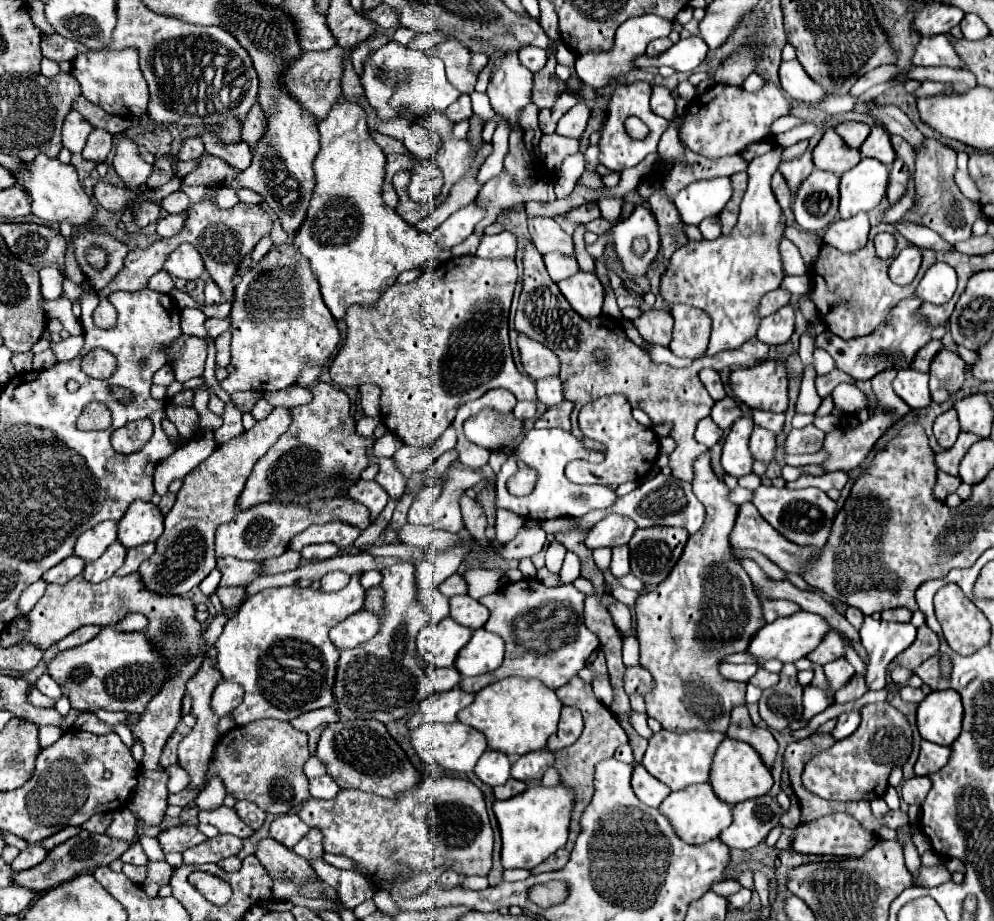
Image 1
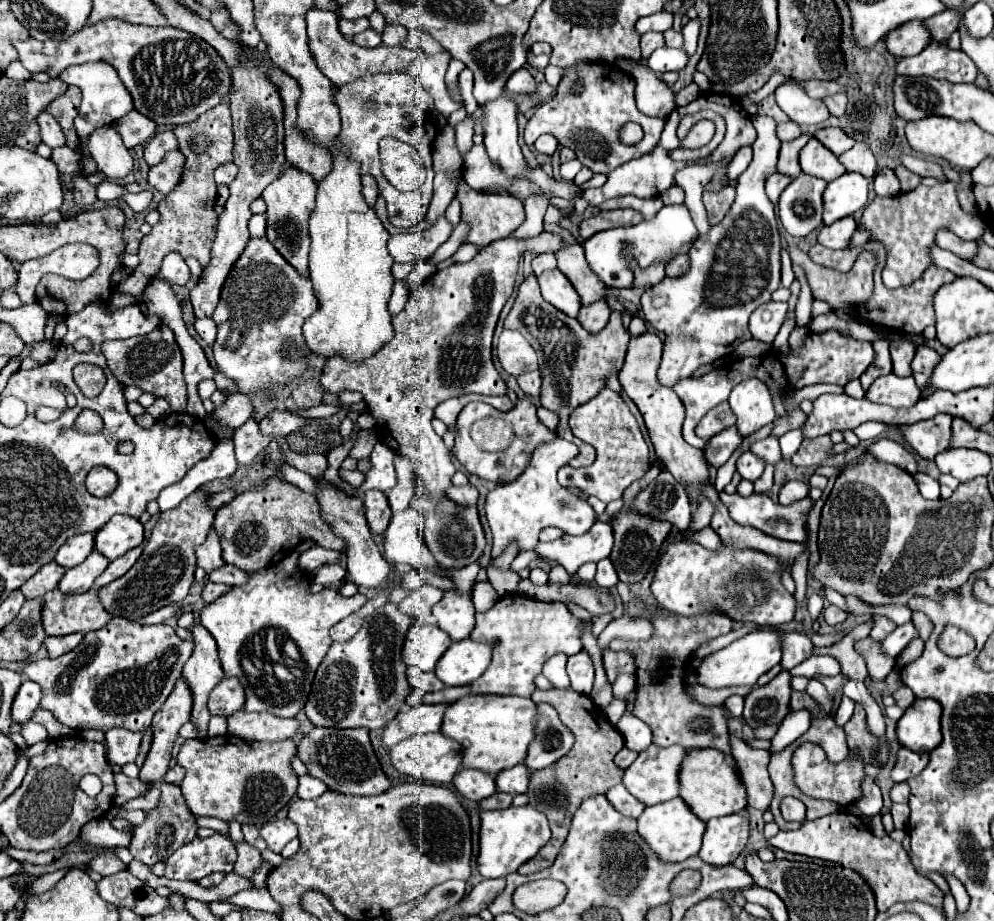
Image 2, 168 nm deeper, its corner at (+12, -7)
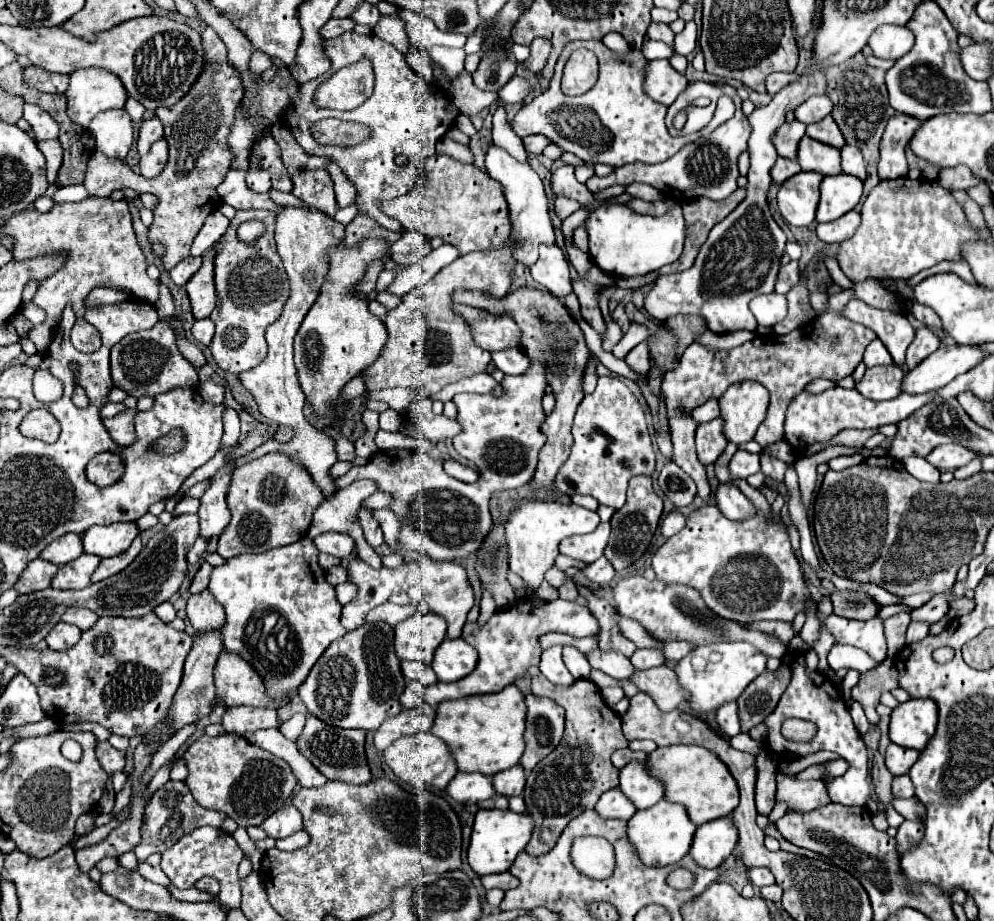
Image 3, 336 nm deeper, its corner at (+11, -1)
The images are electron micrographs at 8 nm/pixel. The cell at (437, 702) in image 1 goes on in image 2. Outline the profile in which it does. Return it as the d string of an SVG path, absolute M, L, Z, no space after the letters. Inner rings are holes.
M416 705L410 709L402 709L386 727L382 733L382 743L386 747L392 747L400 743L406 737L420 735L420 733L434 733L440 731L442 715L446 707L444 705Z

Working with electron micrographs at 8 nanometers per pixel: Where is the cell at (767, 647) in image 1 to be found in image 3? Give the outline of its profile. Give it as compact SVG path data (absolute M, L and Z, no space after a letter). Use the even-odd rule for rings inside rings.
M733 641L733 643L711 643L693 649L685 659L679 661L675 667L675 673L679 677L679 683L691 693L689 703L693 707L693 713L707 713L719 709L725 701L737 699L743 689L765 671L767 655L761 653L757 647L753 647L747 641Z

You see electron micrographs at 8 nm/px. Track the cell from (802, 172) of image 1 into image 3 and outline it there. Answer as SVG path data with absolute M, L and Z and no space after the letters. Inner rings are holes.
M801 121L783 123L781 129L777 131L777 135L773 137L777 153L785 159L797 159L797 147L799 147L799 141L803 139L803 135L805 135L805 123L801 123Z

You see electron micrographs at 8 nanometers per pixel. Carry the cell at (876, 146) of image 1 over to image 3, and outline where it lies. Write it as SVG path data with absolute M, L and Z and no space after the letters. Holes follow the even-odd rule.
M845 145L845 147L841 149L841 167L843 167L843 173L857 175L861 181L867 177L861 149L855 147L855 145Z

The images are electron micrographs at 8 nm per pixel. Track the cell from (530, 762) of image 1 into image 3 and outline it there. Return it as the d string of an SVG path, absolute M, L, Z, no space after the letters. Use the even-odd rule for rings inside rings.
M515 765L511 769L499 771L497 775L491 777L493 779L493 787L497 793L511 797L511 795L521 795L523 787L525 787L525 771L521 765Z

